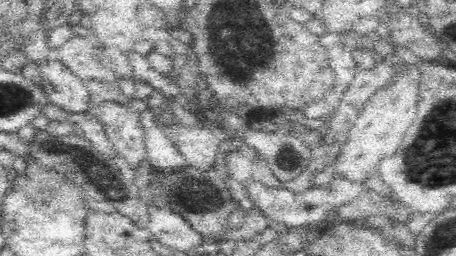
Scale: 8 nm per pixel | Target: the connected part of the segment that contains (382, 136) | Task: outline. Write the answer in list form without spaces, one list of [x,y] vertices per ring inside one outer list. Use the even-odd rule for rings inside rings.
[[[417,62],[401,63],[394,68],[392,78],[376,90],[359,112],[354,126],[350,129],[348,140],[332,169],[336,176],[360,182],[377,177],[378,162],[384,156],[390,156],[398,150],[404,132],[417,117],[422,77],[423,68],[418,66]]]

